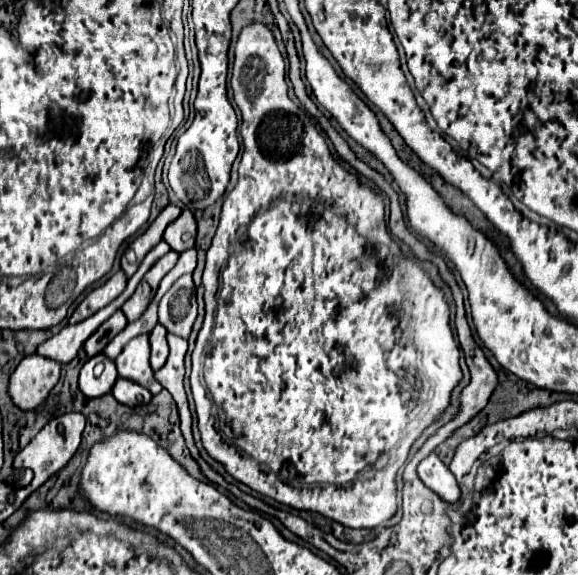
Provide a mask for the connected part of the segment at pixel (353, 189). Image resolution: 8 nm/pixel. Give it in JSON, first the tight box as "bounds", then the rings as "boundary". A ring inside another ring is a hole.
{"bounds":[189,22,463,528],"boundary":[[[253,22],[253,24],[249,24],[249,26],[245,26],[243,30],[241,30],[241,34],[239,34],[239,40],[237,40],[237,46],[235,46],[235,64],[233,64],[233,78],[231,78],[231,88],[233,88],[233,94],[235,94],[235,104],[237,104],[237,108],[241,110],[241,138],[243,138],[243,146],[245,146],[245,150],[243,150],[243,156],[241,156],[241,164],[239,164],[239,180],[237,180],[237,186],[227,194],[227,198],[225,198],[225,202],[223,202],[223,210],[221,210],[221,222],[219,222],[219,228],[217,228],[217,234],[215,234],[215,238],[213,238],[213,244],[211,244],[211,248],[207,250],[207,262],[205,262],[205,272],[203,272],[203,288],[215,288],[215,284],[213,282],[205,282],[205,276],[217,276],[219,272],[221,272],[221,288],[217,288],[217,308],[215,308],[215,324],[213,324],[213,318],[205,318],[203,320],[203,326],[201,326],[201,330],[199,330],[199,336],[197,336],[197,344],[195,344],[195,350],[193,350],[193,372],[191,372],[191,376],[189,376],[189,382],[191,382],[191,392],[193,392],[193,400],[195,400],[195,412],[197,412],[197,424],[199,424],[199,434],[201,434],[201,444],[203,444],[203,448],[207,450],[207,454],[213,458],[213,460],[217,460],[219,464],[223,464],[225,466],[225,470],[237,480],[237,482],[241,482],[241,484],[245,484],[245,486],[249,486],[251,490],[255,490],[255,492],[259,492],[259,494],[265,494],[265,496],[269,496],[269,498],[275,498],[277,502],[281,502],[281,504],[287,504],[287,506],[291,506],[291,508],[295,508],[295,510],[309,510],[309,512],[317,512],[317,514],[321,514],[321,516],[325,516],[325,518],[331,518],[331,520],[335,520],[335,522],[339,522],[339,524],[343,524],[343,526],[347,526],[347,528],[375,528],[375,526],[379,526],[379,524],[383,524],[385,520],[389,520],[395,512],[397,512],[397,484],[395,484],[395,476],[397,476],[397,470],[391,470],[391,468],[383,468],[383,470],[375,470],[375,474],[371,474],[371,466],[377,462],[377,458],[385,452],[385,450],[389,450],[389,448],[393,448],[393,446],[397,446],[399,444],[399,454],[407,454],[407,450],[411,448],[411,444],[421,436],[421,432],[429,426],[429,424],[433,424],[435,420],[439,420],[441,418],[441,414],[447,410],[447,406],[449,406],[449,402],[451,402],[451,392],[453,392],[453,388],[461,382],[461,378],[463,378],[463,372],[461,372],[461,366],[459,366],[459,356],[461,356],[461,350],[459,350],[459,346],[457,346],[457,342],[455,342],[455,336],[453,336],[453,332],[451,332],[451,326],[449,326],[449,304],[447,304],[447,298],[445,298],[445,294],[443,294],[443,290],[441,288],[437,288],[433,282],[431,282],[431,278],[429,278],[429,274],[417,264],[417,262],[413,262],[413,260],[407,260],[403,254],[401,254],[401,250],[399,250],[399,246],[395,244],[395,240],[391,238],[391,234],[387,232],[387,224],[385,224],[385,204],[383,204],[383,198],[379,196],[379,194],[375,194],[367,184],[363,184],[363,182],[359,182],[359,178],[355,176],[355,174],[351,174],[351,172],[347,172],[343,166],[339,166],[339,162],[333,158],[333,154],[331,154],[331,150],[329,150],[329,146],[327,146],[327,142],[325,142],[325,138],[319,134],[319,130],[315,128],[315,124],[311,122],[311,116],[299,106],[299,104],[295,104],[295,102],[291,102],[289,100],[289,96],[287,96],[287,82],[285,82],[285,60],[283,60],[283,56],[281,56],[281,52],[279,52],[279,46],[277,46],[277,42],[275,42],[275,36],[273,36],[273,32],[263,24],[263,22]],[[227,316],[233,316],[235,320],[233,322],[229,322],[229,318]],[[417,322],[429,322],[429,330],[417,330]],[[413,354],[417,354],[417,366],[413,366],[411,364],[411,358],[413,358]],[[207,390],[209,390],[209,394],[211,394],[211,398],[213,398],[213,402],[215,402],[215,418],[217,418],[217,426],[219,426],[219,432],[227,438],[227,442],[231,444],[231,446],[235,446],[235,448],[229,448],[225,442],[223,442],[223,438],[221,438],[221,434],[217,432],[217,428],[215,428],[215,420],[213,420],[213,414],[211,414],[211,408],[213,408],[213,402],[211,402],[211,398],[209,398],[209,394],[207,394]],[[411,422],[411,432],[409,432],[409,440],[403,440],[405,438],[405,434],[407,434],[407,424]],[[259,464],[263,464],[263,466],[267,466],[267,470],[269,472],[275,472],[275,474],[281,474],[281,480],[275,476],[275,474],[265,474],[265,472],[261,472],[259,470]]]}

